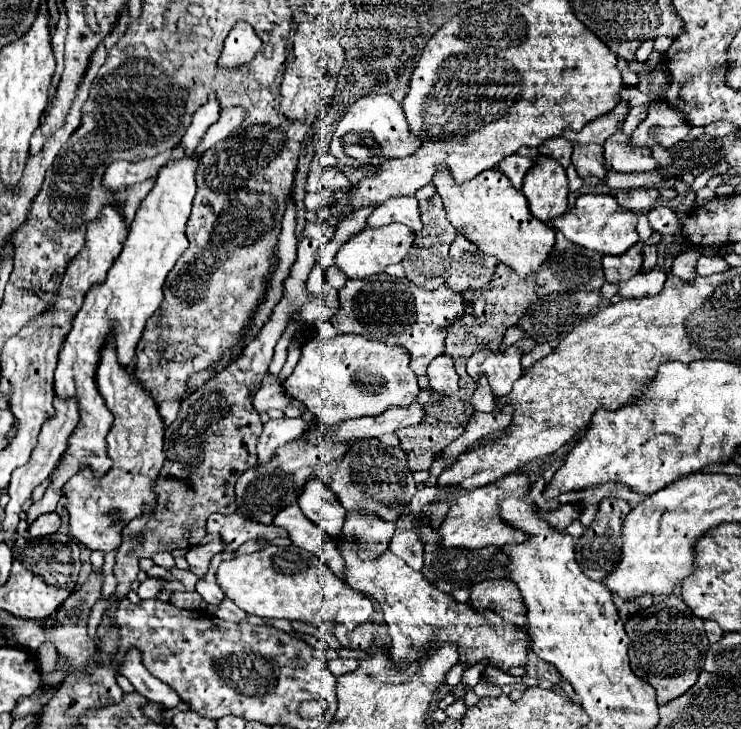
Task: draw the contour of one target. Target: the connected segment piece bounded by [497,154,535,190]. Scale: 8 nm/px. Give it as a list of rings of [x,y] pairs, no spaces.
[[[513,154],[511,158],[505,158],[503,162],[499,162],[497,170],[501,170],[501,172],[511,180],[511,184],[513,184],[517,190],[521,190],[523,178],[525,178],[525,174],[529,172],[529,168],[531,168],[533,164],[535,164],[535,162],[533,162],[531,158]]]

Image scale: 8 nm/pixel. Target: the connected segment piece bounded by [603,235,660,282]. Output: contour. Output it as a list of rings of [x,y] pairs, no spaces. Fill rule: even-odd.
[[[653,235],[645,242],[635,244],[627,254],[621,254],[619,258],[607,258],[603,256],[603,270],[605,270],[605,280],[607,282],[625,282],[633,278],[635,274],[641,272],[643,266],[643,246],[655,245],[660,242],[658,236]]]

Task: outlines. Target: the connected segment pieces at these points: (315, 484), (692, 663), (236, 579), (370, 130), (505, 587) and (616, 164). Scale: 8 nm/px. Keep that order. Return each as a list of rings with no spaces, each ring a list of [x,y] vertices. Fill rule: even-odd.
[[[317,478],[307,482],[307,490],[303,490],[297,504],[303,514],[313,520],[329,538],[337,540],[341,536],[347,512],[343,506],[339,506],[339,502],[335,502],[335,494],[331,494],[331,490],[327,490],[327,486]]]
[[[669,614],[661,616],[631,616],[625,624],[625,632],[631,640],[629,658],[633,672],[649,682],[657,692],[657,702],[665,704],[673,698],[685,694],[695,682],[705,664],[705,654],[709,650],[709,640],[705,636],[703,620],[695,616],[673,618]]]
[[[297,546],[263,548],[255,554],[223,560],[217,578],[229,600],[247,614],[259,618],[285,618],[311,626],[343,624],[347,630],[353,630],[359,624],[365,624],[373,614],[373,604],[363,592],[351,590],[341,578],[335,578],[329,566],[323,566],[315,554]]]
[[[373,94],[359,98],[349,112],[341,118],[331,146],[335,146],[331,152],[343,166],[353,168],[379,168],[387,158],[401,158],[413,154],[421,144],[419,138],[415,138],[409,130],[409,124],[405,120],[401,104],[397,104],[389,94]]]
[[[487,579],[473,584],[469,594],[469,606],[482,612],[486,608],[495,611],[503,620],[525,626],[527,614],[523,614],[523,602],[519,602],[519,590],[508,579]]]
[[[621,130],[611,134],[605,140],[603,148],[605,148],[603,166],[607,170],[615,170],[615,172],[647,172],[647,170],[657,168],[653,156],[651,156],[651,150],[631,144],[631,136],[627,136]]]

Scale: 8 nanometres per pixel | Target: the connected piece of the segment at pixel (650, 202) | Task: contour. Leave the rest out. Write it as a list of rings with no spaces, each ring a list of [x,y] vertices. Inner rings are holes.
[[[641,188],[641,190],[621,190],[615,194],[617,202],[633,212],[649,212],[661,202],[661,194],[657,188]]]

